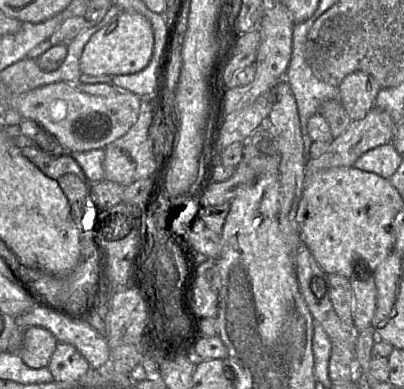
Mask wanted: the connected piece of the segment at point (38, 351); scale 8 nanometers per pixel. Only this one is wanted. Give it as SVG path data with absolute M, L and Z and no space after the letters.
M29 326L24 330L23 343L18 354L28 367L44 368L48 366L58 343L46 328Z

